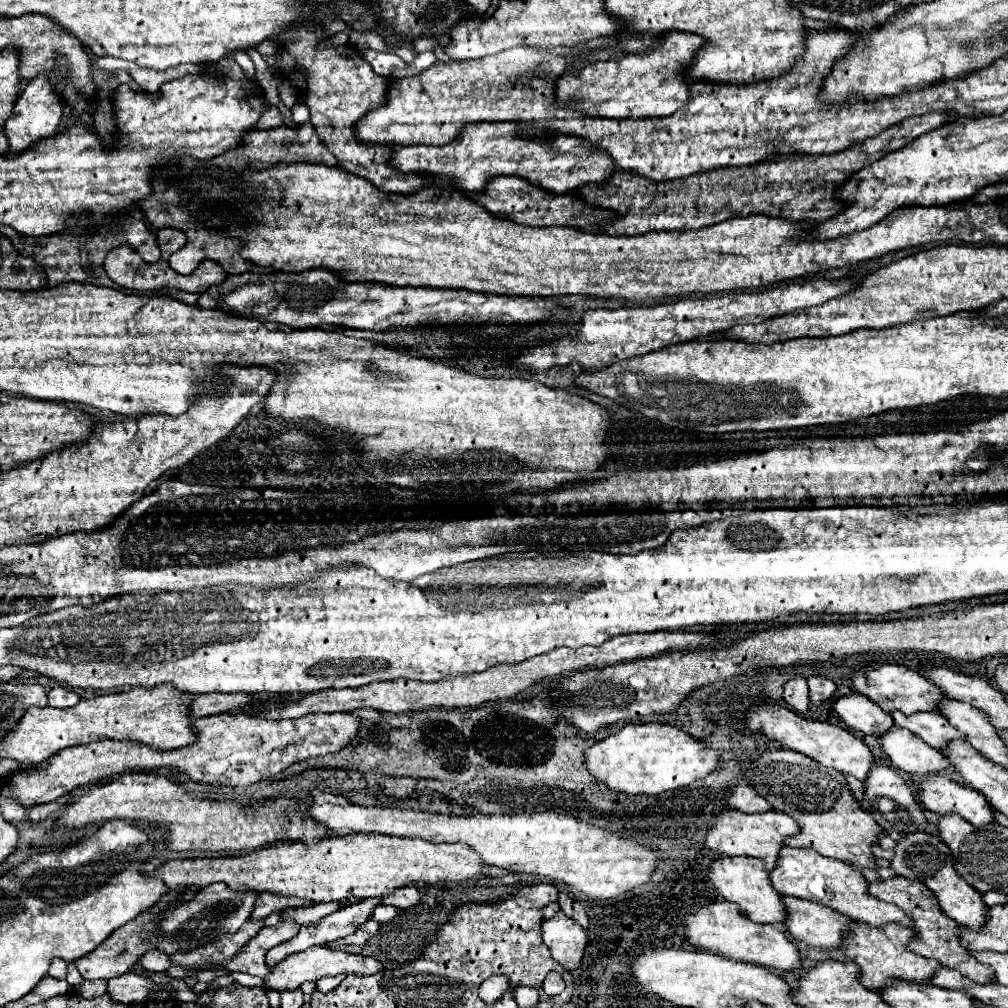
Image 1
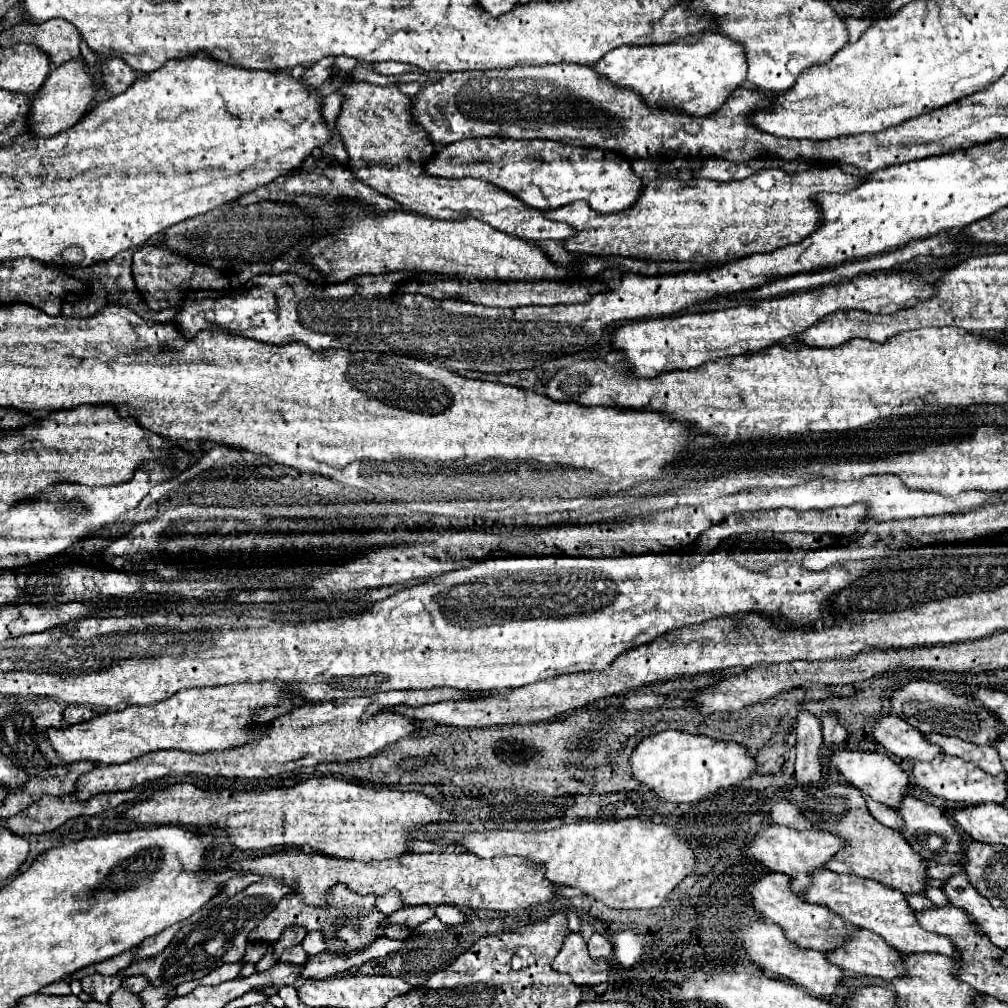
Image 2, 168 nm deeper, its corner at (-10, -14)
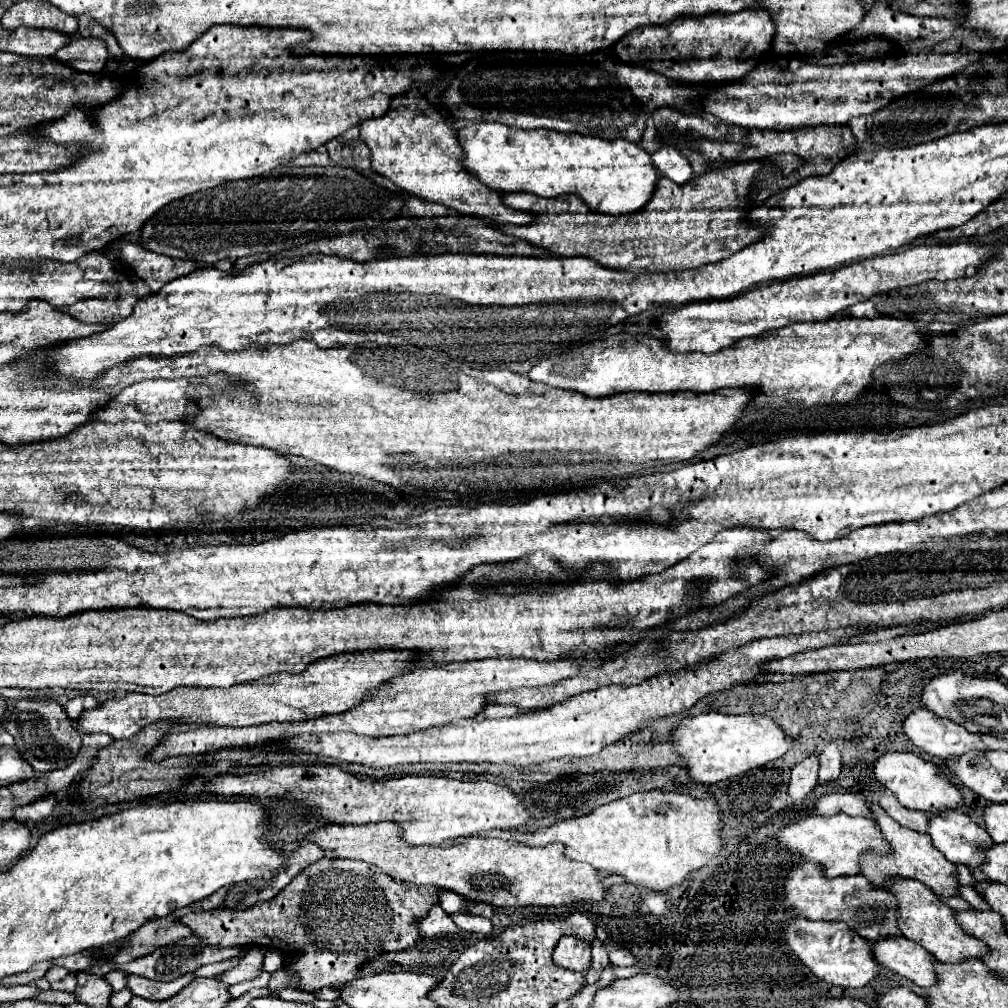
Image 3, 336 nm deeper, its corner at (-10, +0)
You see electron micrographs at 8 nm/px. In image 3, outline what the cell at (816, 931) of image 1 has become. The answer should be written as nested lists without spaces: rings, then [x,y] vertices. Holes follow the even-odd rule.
[[[888,938],[872,942],[872,952],[876,960],[900,976],[906,976],[922,988],[936,984],[936,958],[924,950],[920,944],[906,938]]]

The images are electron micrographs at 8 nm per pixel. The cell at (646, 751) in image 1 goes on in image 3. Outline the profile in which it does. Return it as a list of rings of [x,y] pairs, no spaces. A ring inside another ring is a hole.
[[[718,712],[700,714],[678,722],[674,730],[674,750],[678,750],[690,768],[690,778],[702,784],[716,784],[734,778],[766,762],[778,760],[792,748],[790,736],[768,716],[740,714],[728,716]]]

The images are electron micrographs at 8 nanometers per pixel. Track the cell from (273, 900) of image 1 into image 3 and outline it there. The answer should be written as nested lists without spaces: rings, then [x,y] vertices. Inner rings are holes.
[[[322,858],[322,860],[314,862],[312,866],[304,868],[304,872],[300,872],[298,876],[294,876],[292,882],[290,882],[286,888],[282,888],[282,892],[280,892],[276,898],[272,898],[272,900],[268,900],[268,902],[254,904],[254,906],[248,908],[248,910],[224,910],[224,908],[220,908],[220,910],[210,910],[210,912],[188,912],[186,916],[180,918],[180,922],[182,922],[184,926],[188,926],[198,938],[202,938],[204,944],[208,944],[208,946],[216,946],[216,948],[228,948],[228,946],[264,946],[264,948],[270,948],[270,950],[280,950],[280,952],[284,952],[288,960],[292,960],[292,956],[296,956],[294,962],[286,962],[282,968],[278,968],[278,970],[270,976],[268,990],[274,994],[274,992],[278,992],[278,990],[284,990],[284,988],[288,988],[288,986],[294,986],[294,988],[300,988],[300,990],[316,992],[316,990],[320,990],[320,988],[324,988],[324,986],[336,986],[336,988],[338,988],[338,986],[342,986],[342,984],[346,984],[346,982],[350,982],[350,980],[354,980],[354,978],[358,976],[358,970],[360,970],[366,962],[378,958],[378,956],[384,954],[384,952],[400,952],[400,950],[414,948],[416,942],[420,942],[420,940],[424,938],[424,936],[420,934],[420,930],[418,930],[418,924],[420,924],[420,920],[430,912],[430,908],[432,908],[434,904],[438,904],[438,894],[440,894],[440,892],[442,892],[442,890],[438,890],[436,886],[414,886],[414,884],[406,884],[406,882],[396,882],[396,880],[392,880],[388,874],[384,874],[380,868],[374,868],[374,866],[368,864],[368,862],[342,860],[342,858]],[[294,952],[296,952],[296,954],[294,954]],[[294,974],[298,974],[298,980],[290,978],[290,976],[294,976]]]

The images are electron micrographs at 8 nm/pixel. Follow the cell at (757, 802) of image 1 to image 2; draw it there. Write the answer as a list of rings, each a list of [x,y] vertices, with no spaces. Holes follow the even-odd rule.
[[[778,800],[770,808],[770,820],[780,826],[788,826],[794,830],[806,830],[810,828],[810,822],[800,814],[798,808],[790,806],[788,800]]]

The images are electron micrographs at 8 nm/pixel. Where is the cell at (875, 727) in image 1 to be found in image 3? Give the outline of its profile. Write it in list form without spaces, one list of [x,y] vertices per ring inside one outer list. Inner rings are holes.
[[[926,708],[912,712],[904,720],[904,732],[914,746],[944,760],[958,758],[972,750],[986,750],[980,734],[972,734],[948,718],[934,716]]]

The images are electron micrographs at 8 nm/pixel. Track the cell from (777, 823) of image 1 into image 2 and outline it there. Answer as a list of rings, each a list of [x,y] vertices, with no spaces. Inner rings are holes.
[[[768,826],[760,830],[754,840],[742,846],[742,856],[762,864],[770,872],[782,872],[788,874],[792,880],[792,892],[802,892],[810,884],[810,874],[816,868],[822,868],[828,858],[832,858],[842,848],[842,838],[822,832],[822,830],[792,830],[786,826]]]

